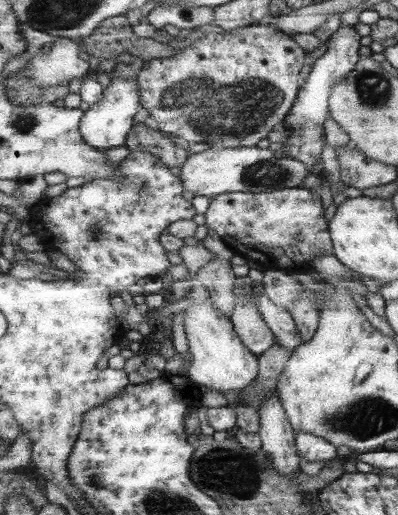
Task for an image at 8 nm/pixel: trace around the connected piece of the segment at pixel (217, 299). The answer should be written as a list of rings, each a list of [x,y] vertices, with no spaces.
[[[217,255],[197,272],[197,281],[208,290],[210,300],[229,319],[237,305],[234,292],[236,277],[231,269],[231,263]]]

